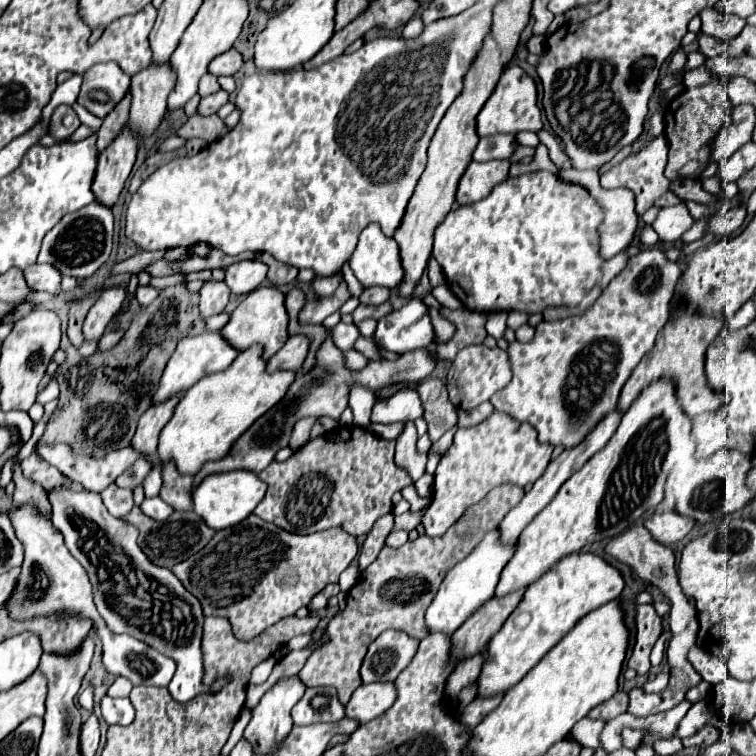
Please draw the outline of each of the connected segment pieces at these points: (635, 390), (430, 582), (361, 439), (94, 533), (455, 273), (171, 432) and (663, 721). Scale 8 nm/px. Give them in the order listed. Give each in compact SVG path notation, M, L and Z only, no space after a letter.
M684 305L676 307L674 313L670 315L668 323L664 325L664 329L658 333L654 349L638 363L638 367L632 371L632 377L622 387L620 403L618 403L620 411L628 411L628 405L632 405L636 401L636 395L640 395L640 391L644 391L644 387L648 387L648 383L654 383L656 379L668 379L676 387L678 403L680 403L680 407L684 409L684 413L688 417L694 417L694 415L700 415L700 413L708 411L706 409L708 405L712 409L720 407L722 401L724 401L722 395L718 395L710 387L706 389L704 353L706 353L708 345L718 337L718 333L722 331L725 325L724 319L698 315L698 313L690 311Z
M498 485L492 489L480 503L474 503L464 511L464 515L440 537L420 535L416 541L408 541L402 547L388 547L380 551L376 561L360 571L358 583L346 595L346 607L336 613L328 627L328 641L312 651L306 665L300 671L300 679L304 685L332 685L338 689L338 699L342 705L348 703L350 695L362 685L360 681L360 665L366 655L368 645L386 629L398 629L408 633L414 639L424 639L428 635L424 613L432 603L444 575L452 565L460 563L480 539L506 517L506 513L520 503L524 497L524 489L516 485Z
M358 425L350 427L350 439L340 439L338 431L312 439L304 447L294 451L294 455L284 463L272 461L264 471L258 473L258 477L268 485L268 491L260 505L254 509L254 513L264 521L276 523L286 531L300 535L324 531L330 527L340 527L354 537L366 535L378 517L394 509L390 501L392 495L404 489L408 483L412 483L410 473L396 465L394 447L396 447L394 439L382 439L380 435Z
M60 487L52 489L48 497L52 503L54 525L62 531L66 547L74 559L78 559L88 571L94 603L108 629L142 639L162 655L168 655L176 661L176 673L168 685L168 691L176 701L186 703L206 691L202 683L204 655L200 643L204 631L204 613L200 601L186 591L186 587L170 569L156 567L144 555L144 551L140 551L136 543L136 527L124 523L120 517L112 517L102 505L98 493L76 493Z
M532 171L528 175L518 175L518 177L504 179L504 183L500 183L500 187L494 187L492 195L488 195L488 199L480 199L480 203L460 205L460 207L452 209L444 217L440 227L436 227L436 231L434 231L434 251L432 251L432 255L440 263L450 291L472 311L480 311L480 313L520 311L520 313L526 313L526 315L534 315L534 313L544 313L548 307L578 307L580 301L584 299L584 295L602 277L604 259L600 255L600 233L598 233L598 227L600 227L602 219L604 219L604 209L598 205L598 201L590 195L588 189L584 189L582 185L562 181L558 175L548 175L548 171Z
M252 345L238 353L238 359L220 373L202 377L180 397L172 419L160 433L158 457L164 463L174 463L180 475L196 475L206 461L224 459L234 441L272 405L276 405L294 381L292 371L266 373L262 349Z
M682 701L676 707L672 707L672 711L664 711L660 715L652 715L652 717L632 717L630 713L616 717L616 747L622 747L620 727L632 727L632 723L636 723L636 729L646 731L640 745L652 747L658 739L672 739L682 717L686 715L686 711L690 707L692 707L690 701Z

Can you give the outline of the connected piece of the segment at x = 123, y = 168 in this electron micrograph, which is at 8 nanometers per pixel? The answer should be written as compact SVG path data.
M130 127L106 147L106 151L98 159L98 169L92 183L92 193L98 203L106 207L114 207L120 199L124 183L132 171L138 151L138 137L132 135Z

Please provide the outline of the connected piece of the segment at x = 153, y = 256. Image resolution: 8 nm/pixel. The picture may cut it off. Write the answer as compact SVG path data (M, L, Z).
M138 251L136 254L126 259L121 263L117 263L114 265L111 274L119 274L119 273L139 273L144 270L151 263L160 260L164 257L165 251Z

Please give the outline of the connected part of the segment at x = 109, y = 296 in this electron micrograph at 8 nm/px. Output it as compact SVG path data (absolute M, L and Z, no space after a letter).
M114 285L112 289L104 291L100 299L92 305L86 321L84 321L84 337L86 341L98 341L104 335L106 325L114 317L114 313L122 307L126 293L124 285Z

